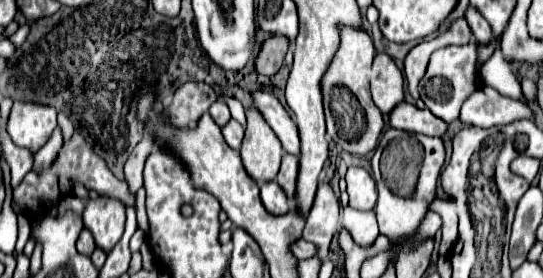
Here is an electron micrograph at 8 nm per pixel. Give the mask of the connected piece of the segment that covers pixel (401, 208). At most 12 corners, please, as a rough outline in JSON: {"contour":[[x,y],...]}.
{"contour":[[416,135],[424,147],[410,199],[376,175],[380,233],[398,243],[420,225],[444,167],[440,137]]}

